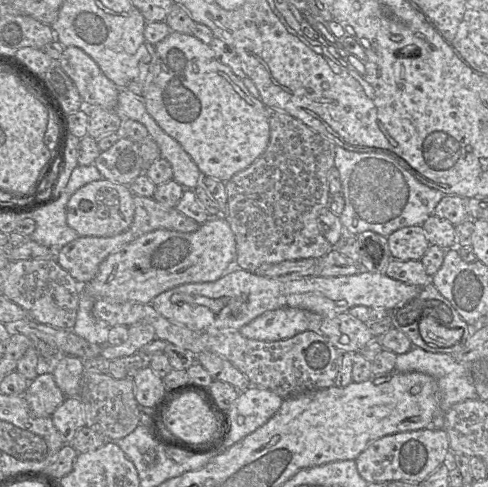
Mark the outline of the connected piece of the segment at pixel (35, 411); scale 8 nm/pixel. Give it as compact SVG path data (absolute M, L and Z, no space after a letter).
M52 373L38 375L29 382L25 391L30 413L34 417L51 417L54 411L66 399L58 388Z

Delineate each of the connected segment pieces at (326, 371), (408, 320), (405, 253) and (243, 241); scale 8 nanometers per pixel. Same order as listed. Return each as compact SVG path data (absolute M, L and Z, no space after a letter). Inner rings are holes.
M96 299L92 311L96 319L104 321L109 327L148 324L154 328L157 339L195 355L204 351L217 353L240 370L249 379L251 386L272 391L283 399L335 384L339 351L317 329L308 329L284 340L261 341L246 338L235 329L189 329L163 317L151 304Z
M432 282L427 283L425 286L422 287L420 293L404 302L398 303L392 310L391 310L391 320L393 327L400 330L404 334L408 336L410 339L413 347L422 348L425 351L432 352L432 353L444 353L453 355L459 352L467 342L468 338L472 334L472 327L466 323L466 321L459 315L455 307L452 303L447 300L442 294L438 291L438 289L434 286ZM432 316L435 320L440 324L447 328L461 328L463 330L462 338L453 346L447 348L440 348L437 346L430 345L426 343L420 333L419 333L419 323L420 321L427 317Z
M422 225L403 227L387 239L392 259L400 261L420 260L430 246Z
M267 109L267 119L270 140L266 150L249 167L225 182L225 217L235 236L235 266L249 272L254 272L266 263L317 259L333 247L322 235L318 227L318 217L324 209L328 209L329 172L335 164L336 145L287 113Z

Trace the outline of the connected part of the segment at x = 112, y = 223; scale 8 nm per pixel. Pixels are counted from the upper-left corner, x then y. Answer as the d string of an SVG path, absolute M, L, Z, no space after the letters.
M101 179L82 186L70 197L66 206L66 221L79 236L112 237L129 228L134 213L134 194L129 185Z

